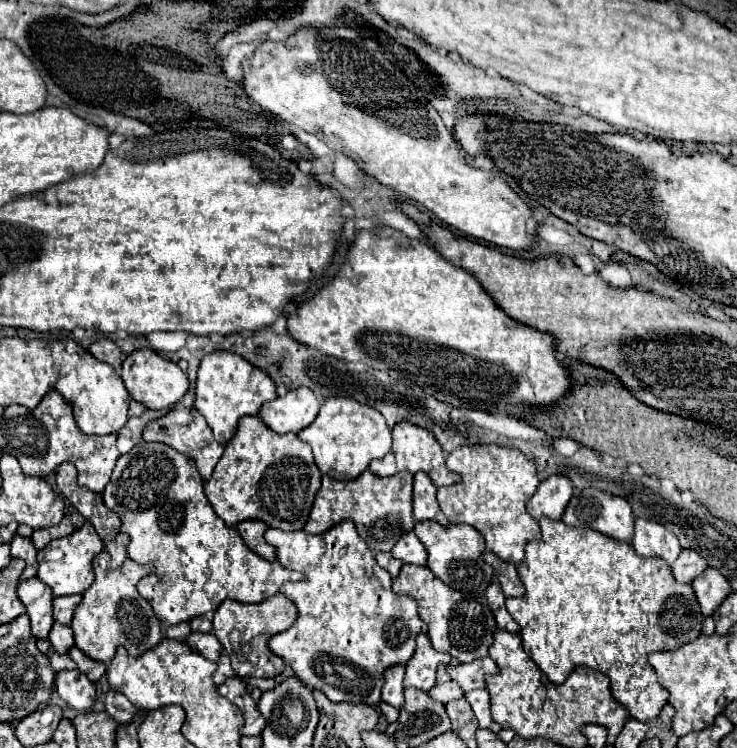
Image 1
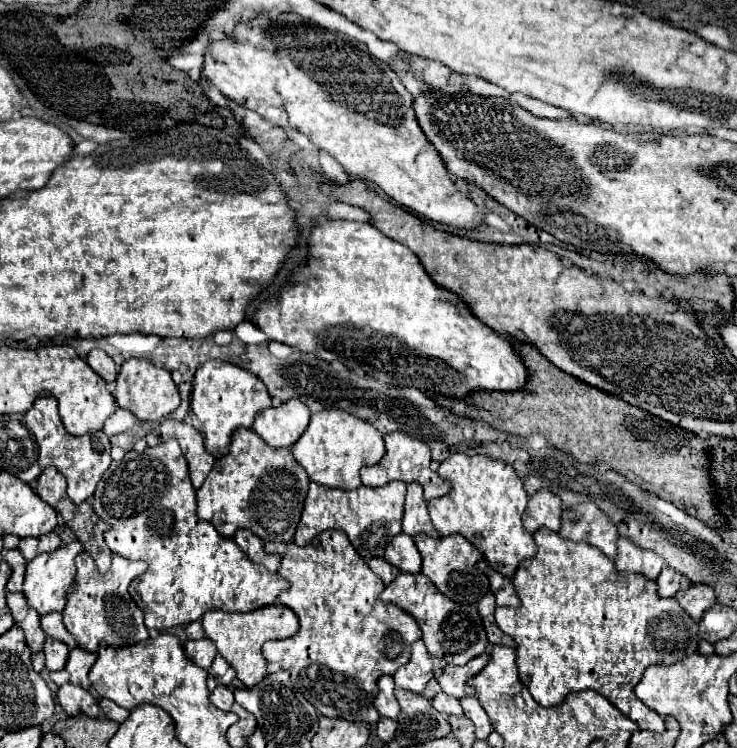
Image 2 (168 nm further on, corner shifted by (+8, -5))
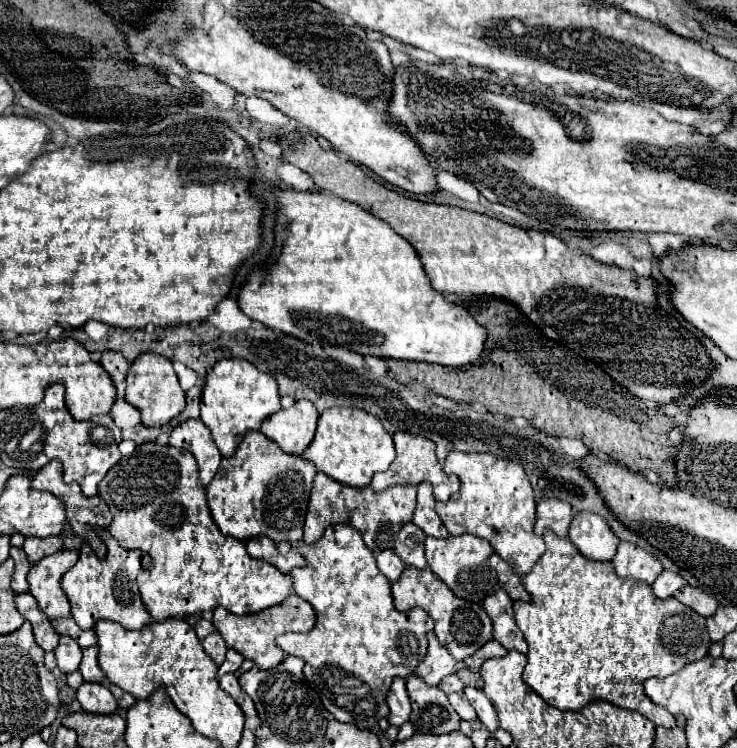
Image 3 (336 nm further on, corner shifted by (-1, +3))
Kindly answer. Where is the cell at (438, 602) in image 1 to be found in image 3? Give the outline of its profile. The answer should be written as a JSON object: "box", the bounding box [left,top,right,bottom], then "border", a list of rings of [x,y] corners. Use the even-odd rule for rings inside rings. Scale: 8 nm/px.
{"box":[392,567,492,659],"border":[[[406,567],[404,575],[392,585],[392,597],[394,605],[400,611],[408,611],[414,607],[422,607],[432,619],[434,619],[434,633],[438,635],[438,641],[458,659],[466,659],[474,655],[484,643],[492,639],[492,621],[488,613],[478,603],[466,603],[464,599],[458,599],[444,581],[440,581],[436,575],[432,575],[430,569],[416,569]]]}

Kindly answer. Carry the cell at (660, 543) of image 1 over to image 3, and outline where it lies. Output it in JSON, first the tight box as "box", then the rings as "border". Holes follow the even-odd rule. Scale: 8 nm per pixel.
{"box":[612,541,662,583],"border":[[[628,541],[618,545],[618,553],[612,563],[620,577],[634,577],[646,583],[654,583],[654,579],[662,573],[662,563],[652,553]]]}

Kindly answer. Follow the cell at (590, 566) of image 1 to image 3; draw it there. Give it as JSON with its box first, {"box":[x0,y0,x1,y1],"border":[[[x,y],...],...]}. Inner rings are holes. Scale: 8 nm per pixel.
{"box":[514,531,712,729],"border":[[[544,531],[542,537],[546,541],[546,553],[522,581],[526,591],[532,595],[532,601],[514,603],[516,625],[528,641],[524,683],[528,683],[548,705],[556,709],[578,711],[590,701],[604,699],[618,707],[642,713],[654,725],[672,729],[676,719],[664,707],[658,707],[646,697],[642,683],[648,677],[666,677],[682,669],[686,663],[702,659],[712,643],[706,631],[706,619],[684,607],[674,597],[658,599],[652,593],[652,587],[644,581],[620,579],[612,567],[612,561],[586,559],[570,543],[570,539],[562,539],[552,531]]]}

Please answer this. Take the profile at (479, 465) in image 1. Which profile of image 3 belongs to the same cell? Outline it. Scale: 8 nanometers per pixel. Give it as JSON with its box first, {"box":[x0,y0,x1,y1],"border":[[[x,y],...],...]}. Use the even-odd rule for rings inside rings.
{"box":[436,453,544,575],"border":[[[448,453],[446,473],[460,477],[460,491],[446,503],[436,503],[444,527],[450,535],[472,533],[488,539],[494,551],[510,563],[518,575],[526,575],[544,553],[544,539],[534,533],[536,499],[530,479],[522,467],[490,453]]]}

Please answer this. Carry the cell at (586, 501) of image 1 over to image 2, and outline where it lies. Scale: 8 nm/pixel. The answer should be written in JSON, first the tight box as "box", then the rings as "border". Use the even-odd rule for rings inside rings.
{"box":[559,503,617,559],"border":[[[581,503],[569,509],[565,507],[559,535],[575,543],[593,545],[609,559],[617,555],[617,527],[593,503]]]}

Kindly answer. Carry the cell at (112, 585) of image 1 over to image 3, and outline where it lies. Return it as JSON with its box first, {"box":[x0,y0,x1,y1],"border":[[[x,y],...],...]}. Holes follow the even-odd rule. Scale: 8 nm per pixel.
{"box":[62,533,150,629],"border":[[[104,533],[102,535],[108,555],[106,559],[98,559],[90,545],[80,547],[80,559],[78,563],[62,577],[62,589],[70,601],[72,617],[82,629],[94,629],[96,621],[108,619],[116,621],[126,629],[142,629],[150,623],[150,615],[140,599],[140,591],[136,585],[136,575],[150,565],[150,555],[144,551],[132,551],[118,545],[118,541]]]}

